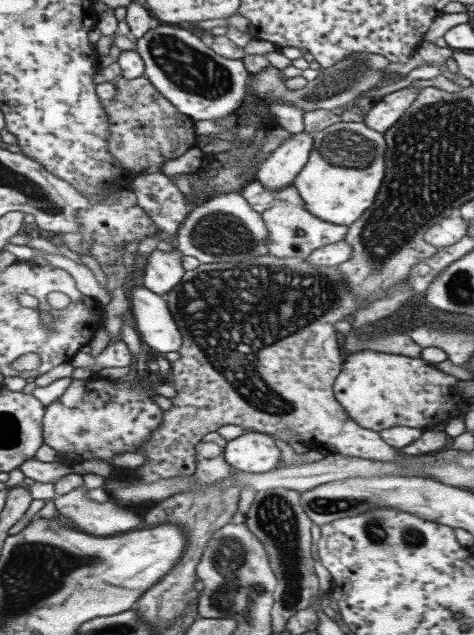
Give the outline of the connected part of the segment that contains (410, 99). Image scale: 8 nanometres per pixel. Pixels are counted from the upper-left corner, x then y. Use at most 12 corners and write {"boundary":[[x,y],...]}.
{"boundary":[[417,86],[382,97],[364,116],[364,124],[385,132],[417,99]]}

